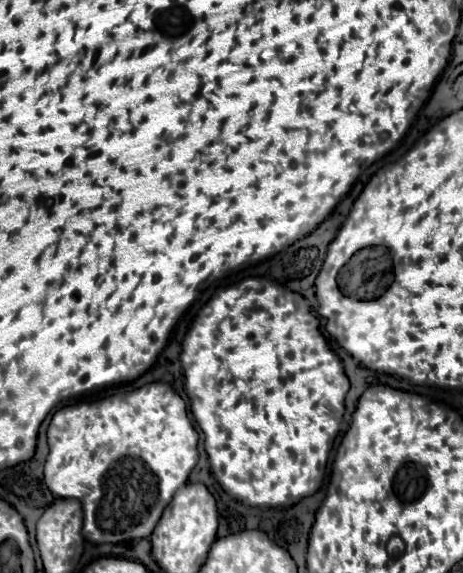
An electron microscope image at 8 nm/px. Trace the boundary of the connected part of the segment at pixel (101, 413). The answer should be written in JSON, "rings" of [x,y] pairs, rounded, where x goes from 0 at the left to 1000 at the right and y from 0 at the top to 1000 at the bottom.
{"rings":[[[324,668],[285,686],[246,686],[220,700],[125,714],[104,745],[104,780],[108,791],[95,812],[99,850],[117,867],[168,871],[177,878],[177,934],[212,951],[324,937],[354,885],[402,846],[410,822],[428,808],[428,756],[406,731],[397,696],[363,668]]]}

